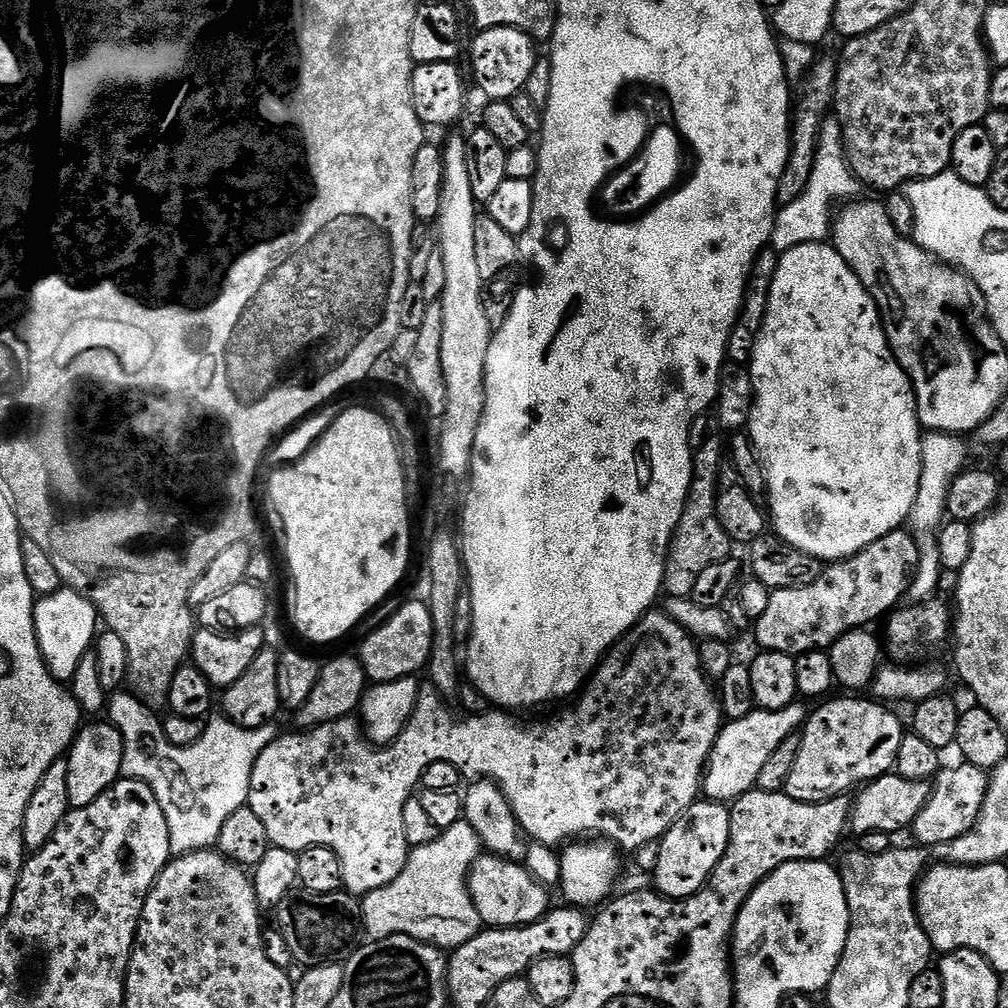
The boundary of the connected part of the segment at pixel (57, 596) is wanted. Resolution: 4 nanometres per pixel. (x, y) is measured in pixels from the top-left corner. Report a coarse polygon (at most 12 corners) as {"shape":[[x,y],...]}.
{"shape":[[64,586],[36,606],[36,636],[57,678],[98,640],[96,604]]}

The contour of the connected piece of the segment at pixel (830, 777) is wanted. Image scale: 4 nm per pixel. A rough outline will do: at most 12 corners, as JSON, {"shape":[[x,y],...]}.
{"shape":[[831,700],[803,725],[786,779],[821,804],[887,776],[904,724],[872,700]]}

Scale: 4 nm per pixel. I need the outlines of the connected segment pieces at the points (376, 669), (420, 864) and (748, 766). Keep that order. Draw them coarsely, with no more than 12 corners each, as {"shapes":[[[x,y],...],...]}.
{"shapes":[[[427,603],[404,604],[364,640],[369,681],[427,669],[436,622]],[[470,822],[413,847],[363,897],[373,937],[444,950],[482,930]],[[795,703],[725,723],[706,792],[753,791],[770,758],[805,723]]]}

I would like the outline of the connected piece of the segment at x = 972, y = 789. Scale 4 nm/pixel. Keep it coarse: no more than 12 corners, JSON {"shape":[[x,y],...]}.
{"shape":[[967,762],[931,791],[914,825],[947,846],[977,827],[985,769]]}

